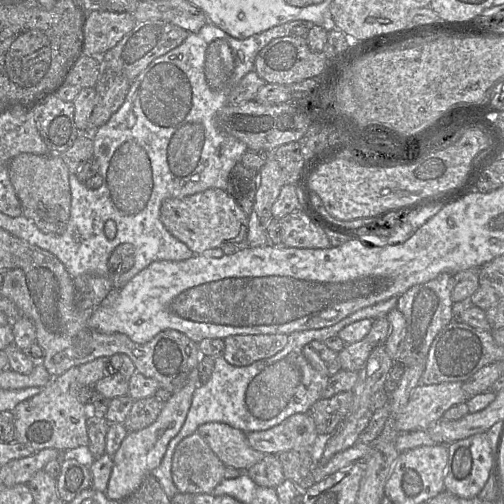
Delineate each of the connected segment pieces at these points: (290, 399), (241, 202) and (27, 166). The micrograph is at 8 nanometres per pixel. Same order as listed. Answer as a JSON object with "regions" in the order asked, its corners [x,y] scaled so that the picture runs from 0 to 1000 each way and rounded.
{"regions":[[[[780,587],[722,609],[659,647],[581,659],[571,665],[569,683],[556,698],[492,726],[460,726],[442,706],[427,708],[419,748],[409,760],[393,764],[383,778],[379,806],[359,853],[335,877],[319,921],[300,937],[329,984],[339,992],[355,976],[341,952],[339,923],[349,887],[367,867],[383,863],[395,845],[417,837],[444,839],[494,859],[532,853],[581,821],[611,819],[617,806],[637,790],[653,748],[615,724],[601,704],[601,688],[621,675],[641,679],[653,669],[669,667],[679,651],[700,639],[766,629],[772,617],[788,611],[790,589]]],[[[474,321],[452,347],[446,379],[492,427],[504,405],[512,365],[512,341]]],[[[40,306],[20,319],[16,343],[42,401],[46,429],[65,438],[85,462],[123,464],[139,433],[141,377],[139,341],[119,306]]]]}

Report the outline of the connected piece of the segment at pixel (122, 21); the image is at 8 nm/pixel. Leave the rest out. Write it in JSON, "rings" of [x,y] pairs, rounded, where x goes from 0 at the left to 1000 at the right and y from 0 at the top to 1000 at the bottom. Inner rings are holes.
{"rings":[[[179,24],[167,58],[169,107],[200,113],[240,81],[268,46],[264,28],[254,24]]]}

